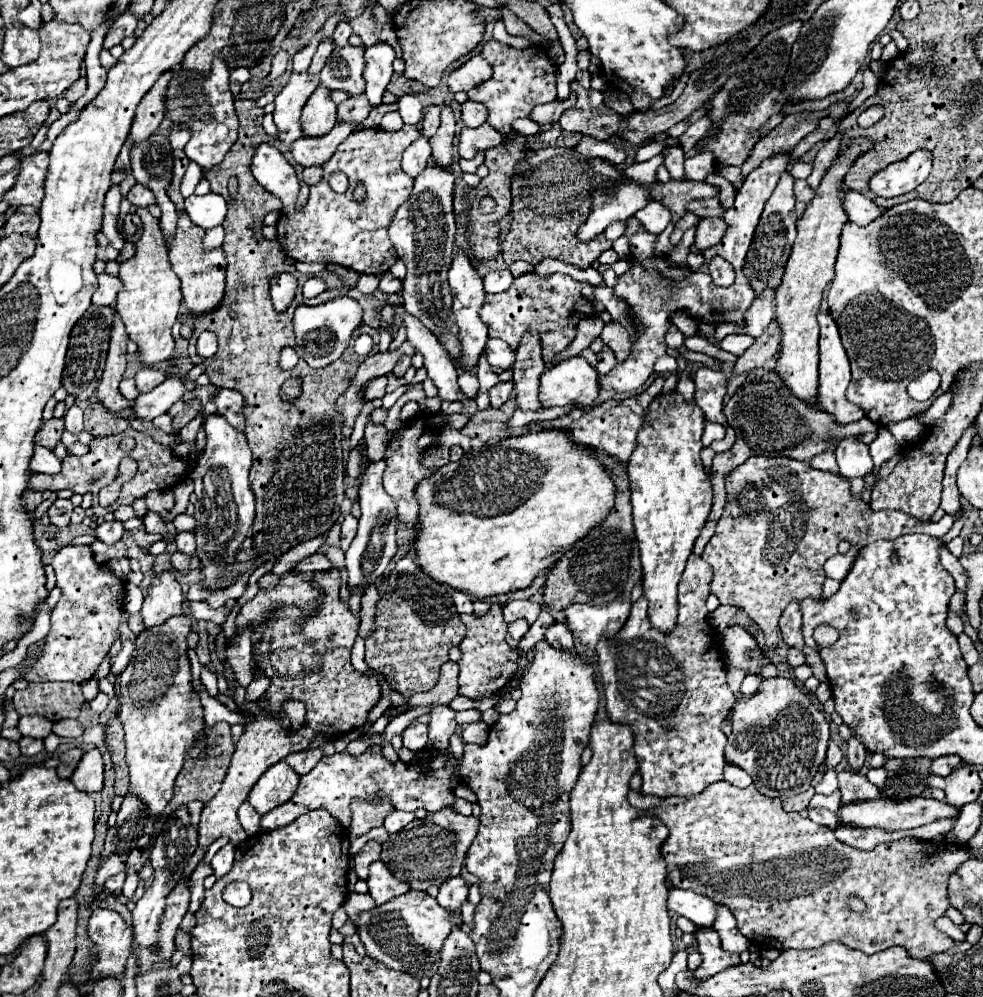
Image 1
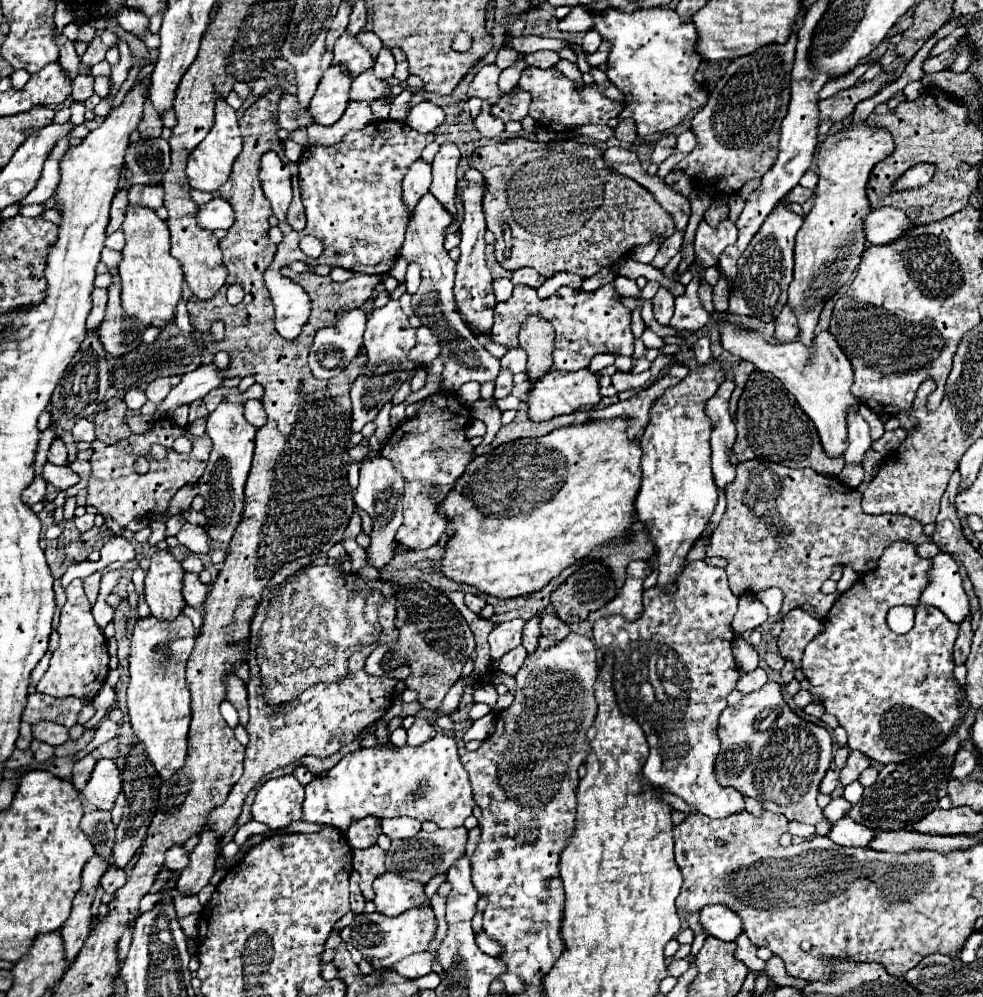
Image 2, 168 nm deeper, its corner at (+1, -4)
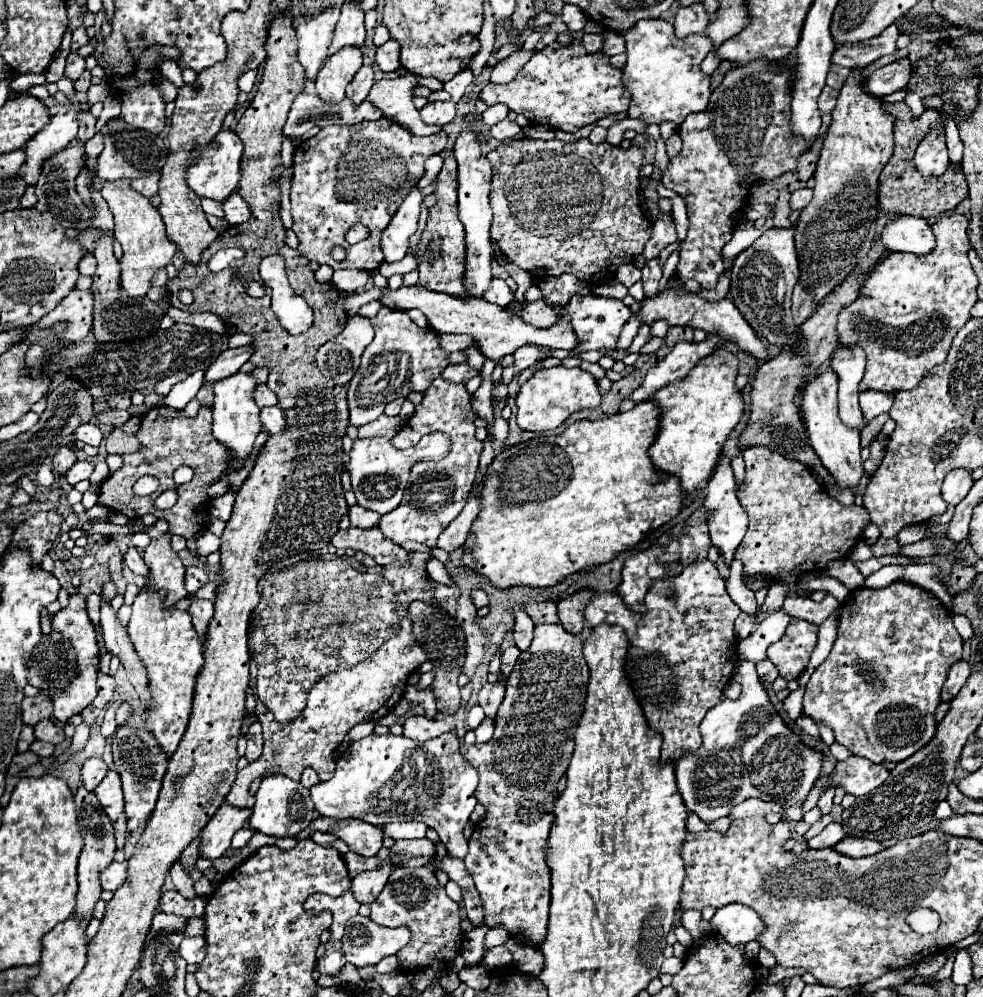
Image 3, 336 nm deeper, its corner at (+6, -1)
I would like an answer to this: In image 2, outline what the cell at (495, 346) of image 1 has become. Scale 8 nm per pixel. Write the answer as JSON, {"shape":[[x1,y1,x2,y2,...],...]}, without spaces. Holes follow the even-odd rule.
{"shape":[[511,348,503,358,501,366,509,368,513,374,527,370,527,352,523,348]]}

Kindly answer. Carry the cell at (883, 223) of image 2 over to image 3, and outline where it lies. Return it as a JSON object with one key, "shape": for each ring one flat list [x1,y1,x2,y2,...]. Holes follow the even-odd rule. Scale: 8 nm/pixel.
{"shape":[[900,215,884,225,880,241,886,251,930,253,936,245,932,229,926,219,914,215]]}

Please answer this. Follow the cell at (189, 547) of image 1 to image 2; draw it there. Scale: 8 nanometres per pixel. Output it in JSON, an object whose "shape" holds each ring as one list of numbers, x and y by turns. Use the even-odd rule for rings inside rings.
{"shape":[[189,554,189,556,181,562,181,566,183,566,183,570,185,570,185,572,193,572,193,574,201,574,201,572,205,570,203,562,201,562,195,554]]}

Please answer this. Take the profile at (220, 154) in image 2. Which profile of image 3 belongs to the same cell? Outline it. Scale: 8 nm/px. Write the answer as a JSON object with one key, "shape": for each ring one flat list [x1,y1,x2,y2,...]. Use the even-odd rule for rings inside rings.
{"shape":[[222,127,214,141,210,141,210,145,202,147,196,155,196,159,188,165,186,169,186,181,190,185,190,189,198,195,198,197,210,197,214,201,224,201,228,195,232,195,236,191,236,185,240,181,240,157,242,157,242,143,236,137,236,133,228,127]]}

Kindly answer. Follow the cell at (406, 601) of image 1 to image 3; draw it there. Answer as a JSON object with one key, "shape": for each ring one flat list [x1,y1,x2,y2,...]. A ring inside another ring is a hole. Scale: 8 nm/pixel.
{"shape":[[412,601,408,607,410,619,412,619,412,633,418,641,418,645,422,645,422,651,426,653,428,661,432,663,430,673,434,675,434,681,430,685,434,699,436,699,436,707,440,713,444,715,452,715,458,705,460,705,460,689,458,689,458,675,460,669,466,661,466,637,462,627,458,625,458,621,446,613,444,609,438,609,434,605,426,605,424,601]]}

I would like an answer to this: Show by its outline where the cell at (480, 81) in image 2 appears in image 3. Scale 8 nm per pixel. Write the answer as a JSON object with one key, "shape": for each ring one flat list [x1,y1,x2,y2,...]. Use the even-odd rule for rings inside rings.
{"shape":[[572,41,568,47,550,43,534,53,514,81,504,85,486,83,478,95,486,105,504,103,510,111,524,115,528,121,548,123,552,129,570,133,610,113,626,113,630,105,630,93,622,85,622,69,612,67,602,53,586,53,580,41]]}

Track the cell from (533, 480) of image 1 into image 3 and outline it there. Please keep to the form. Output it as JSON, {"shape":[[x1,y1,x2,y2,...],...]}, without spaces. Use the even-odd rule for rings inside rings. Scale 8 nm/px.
{"shape":[[646,401,646,403,638,403,634,405,630,411,624,413,614,413,610,417,604,419,596,419,596,421,576,421,572,425,568,425,564,429,564,433,560,435,552,435,552,437,536,437,512,447,502,449,494,461,488,465,484,479,478,483,482,487,480,495,478,495,478,503,480,503,480,513,474,519,470,533,472,533,472,547,464,549,462,553,462,565,472,569,478,575,484,575,496,589,510,589,516,585,526,585,526,587,552,587,558,581,562,581,566,575,578,573,590,565,600,565,600,563,608,563,612,561,618,553,632,549,652,527,656,521,656,527,668,523,672,517,676,517,686,501,686,497,682,495,680,487,678,487,678,479,676,477,666,477,666,475,658,475,654,473,654,467,650,465,650,457,648,457,648,447,652,445,654,437,658,431,658,405,654,401]]}

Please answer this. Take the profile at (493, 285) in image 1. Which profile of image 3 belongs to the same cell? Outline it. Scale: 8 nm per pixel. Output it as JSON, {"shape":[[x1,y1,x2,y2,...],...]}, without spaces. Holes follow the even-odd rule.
{"shape":[[492,279,492,285,486,291,484,299,490,301,490,303,496,303,500,307,504,307,504,305,508,305,514,299,514,293,512,293,512,289,502,279]]}

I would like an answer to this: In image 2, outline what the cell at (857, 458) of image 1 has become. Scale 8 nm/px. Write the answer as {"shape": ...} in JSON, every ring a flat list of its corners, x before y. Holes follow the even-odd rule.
{"shape":[[853,406,847,410,847,428,849,428,849,448,845,452,845,462,863,462,865,452,871,448,869,424,861,418,859,408]]}

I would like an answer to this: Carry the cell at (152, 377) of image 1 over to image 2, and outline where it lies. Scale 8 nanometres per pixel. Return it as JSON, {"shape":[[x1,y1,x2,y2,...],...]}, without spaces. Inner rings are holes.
{"shape":[[167,376,167,378,161,378,161,380,155,380,147,386,147,398,155,404,163,402,167,398,167,394,171,392,173,386,177,386,181,382,179,376]]}

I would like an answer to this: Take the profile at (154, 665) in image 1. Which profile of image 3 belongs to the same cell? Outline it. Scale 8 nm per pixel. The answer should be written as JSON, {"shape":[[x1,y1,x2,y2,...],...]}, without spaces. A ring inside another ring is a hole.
{"shape":[[142,589,134,599,132,617,126,629,134,651,148,673,148,689,152,699,142,715,144,727,156,737,158,745,162,745,162,753,170,757,176,751,190,717,194,681,204,665,202,643,198,633,194,633,190,615,186,611,178,611,176,607,162,609,162,597,148,589]]}

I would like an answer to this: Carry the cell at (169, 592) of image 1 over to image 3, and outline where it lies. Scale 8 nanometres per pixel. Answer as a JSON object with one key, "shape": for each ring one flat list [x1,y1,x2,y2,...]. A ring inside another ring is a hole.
{"shape":[[170,533,152,539,152,543,144,549,144,563,150,571,146,577,146,589,166,591,164,607,174,607,188,595,184,589,184,563,170,547]]}

